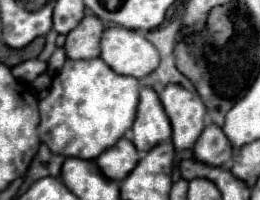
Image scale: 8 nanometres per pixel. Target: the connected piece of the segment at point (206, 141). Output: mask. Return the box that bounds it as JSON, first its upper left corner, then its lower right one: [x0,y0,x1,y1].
[192,124,232,166]

